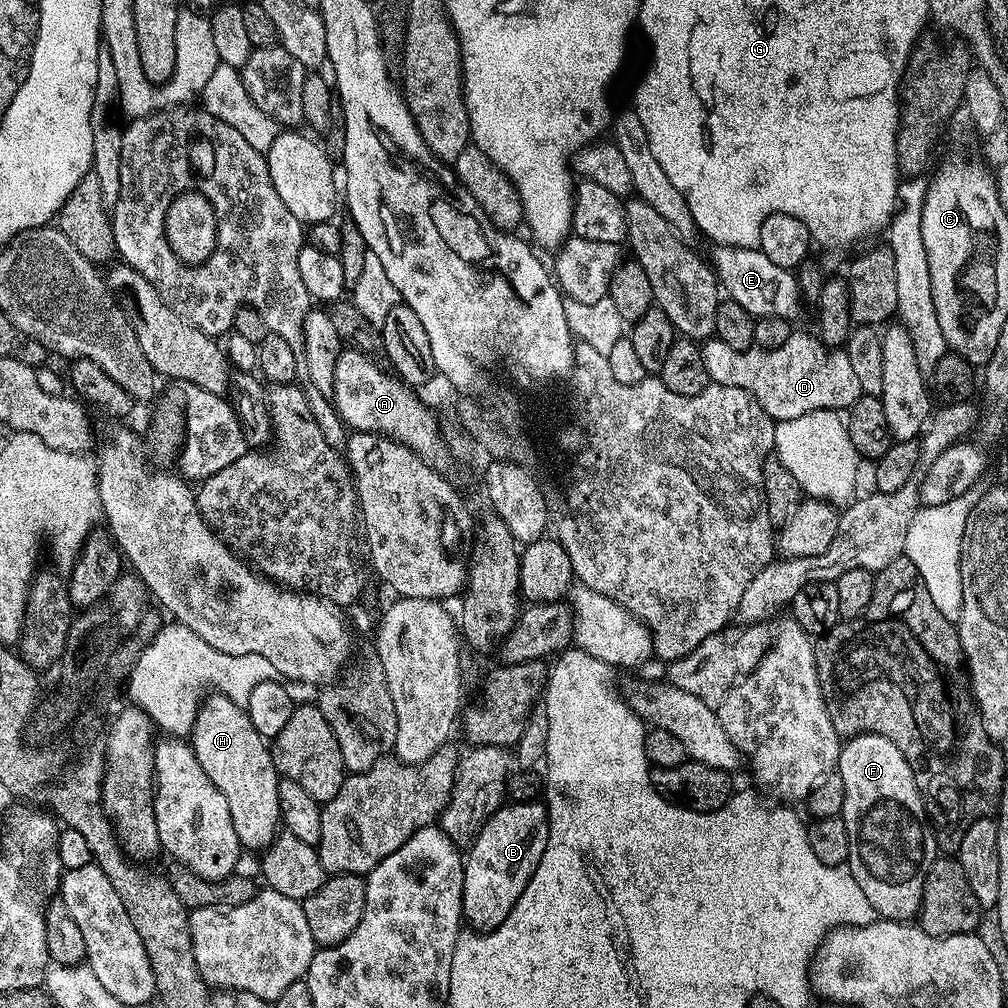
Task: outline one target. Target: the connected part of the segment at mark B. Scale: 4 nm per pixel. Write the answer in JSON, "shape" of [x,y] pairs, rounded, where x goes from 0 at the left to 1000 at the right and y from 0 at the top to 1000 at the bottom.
{"shape":[[[536,796],[528,797],[501,797],[477,818],[468,837],[463,842],[462,848],[459,850],[458,903],[460,908],[458,913],[465,922],[485,925],[493,921],[506,907],[510,895],[514,895],[518,883],[522,883],[522,875],[526,875],[526,871],[542,843],[542,831],[544,830],[543,801]]]}

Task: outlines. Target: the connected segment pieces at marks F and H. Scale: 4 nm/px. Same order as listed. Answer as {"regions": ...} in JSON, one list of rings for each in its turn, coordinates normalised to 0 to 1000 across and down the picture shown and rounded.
{"regions":[[[[859,726],[855,730],[836,735],[831,765],[839,780],[839,796],[833,805],[843,835],[839,860],[847,875],[855,879],[855,887],[859,887],[863,899],[867,899],[870,910],[894,915],[904,914],[913,904],[917,872],[922,859],[931,849],[931,842],[929,830],[923,820],[921,805],[917,803],[917,793],[913,790],[903,760],[895,744],[891,744],[891,740],[883,736],[883,732]]],[[[206,688],[199,693],[195,701],[188,737],[196,752],[196,760],[204,764],[204,772],[208,772],[208,776],[212,776],[216,784],[220,784],[220,792],[224,792],[224,800],[228,800],[228,815],[232,815],[232,827],[236,827],[239,842],[265,841],[274,832],[280,817],[276,800],[276,780],[280,771],[270,755],[267,735],[260,728],[256,728],[256,724],[252,724],[252,716],[248,716],[245,705],[239,699],[223,690]]]]}

